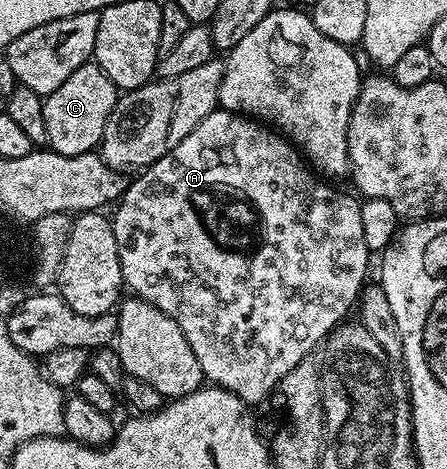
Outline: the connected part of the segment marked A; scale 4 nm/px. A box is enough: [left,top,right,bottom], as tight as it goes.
[113,108,369,404]

